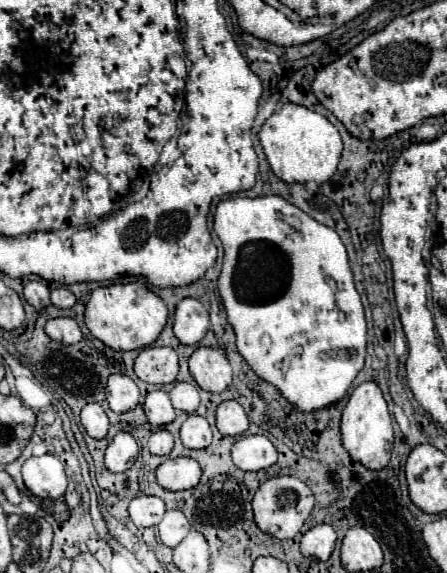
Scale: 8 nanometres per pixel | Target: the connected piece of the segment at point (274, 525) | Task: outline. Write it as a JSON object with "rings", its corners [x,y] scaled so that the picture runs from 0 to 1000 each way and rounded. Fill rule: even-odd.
{"rings":[[[620,831],[579,848],[566,869],[566,897],[575,918],[615,939],[660,939],[700,890],[700,859],[660,831]]]}

